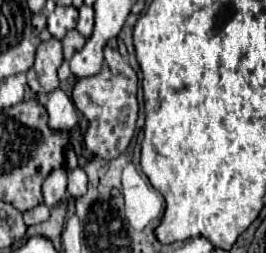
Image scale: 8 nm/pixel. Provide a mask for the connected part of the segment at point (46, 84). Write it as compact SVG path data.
M54 38L42 42L36 50L34 66L26 72L28 86L36 96L46 96L58 88L56 70L60 64L62 64L62 42Z

